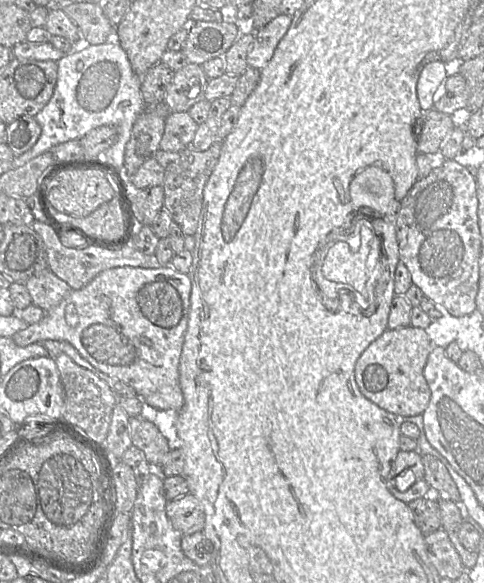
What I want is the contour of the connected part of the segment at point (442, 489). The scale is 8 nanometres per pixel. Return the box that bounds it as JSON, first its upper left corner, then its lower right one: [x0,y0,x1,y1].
[422,454,460,502]

